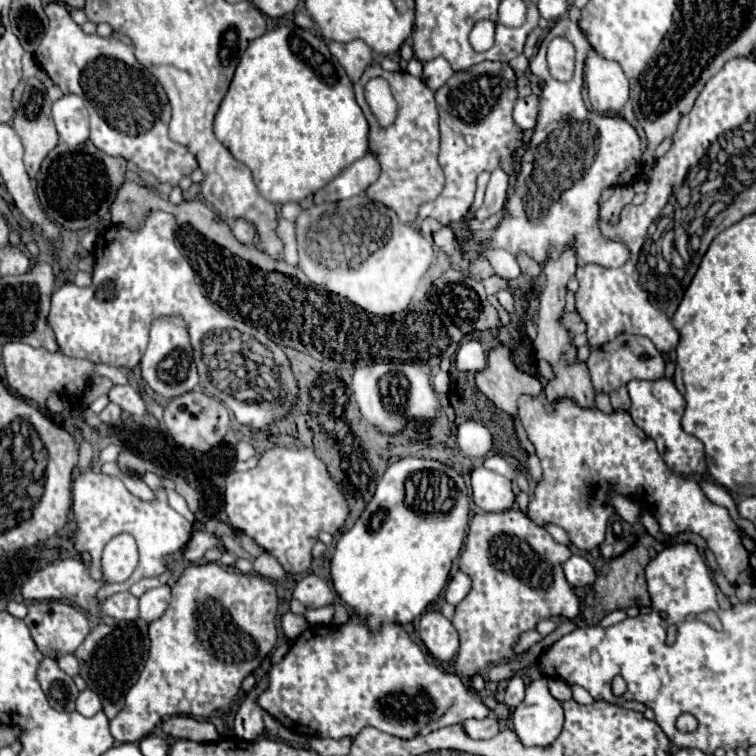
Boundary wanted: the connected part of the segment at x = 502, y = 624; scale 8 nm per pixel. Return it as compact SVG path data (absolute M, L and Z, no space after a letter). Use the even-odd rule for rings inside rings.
M506 510L496 514L476 514L470 522L470 530L466 536L466 546L460 556L460 570L470 576L472 588L466 598L456 606L456 614L452 618L454 628L460 634L460 652L456 660L458 672L464 676L474 676L490 664L498 664L502 660L514 658L514 646L520 640L520 634L534 630L540 620L550 616L566 616L576 618L580 612L580 600L572 592L570 584L564 578L562 564L572 556L568 546L562 546L552 540L544 526L534 524L522 510Z

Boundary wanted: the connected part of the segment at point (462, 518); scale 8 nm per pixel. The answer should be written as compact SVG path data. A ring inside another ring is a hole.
M410 456L388 466L388 470L378 482L374 498L368 502L358 522L348 532L344 532L336 544L336 552L332 556L332 578L340 598L352 610L356 610L356 614L364 616L370 628L380 626L380 622L412 622L444 588L452 568L452 560L460 554L466 536L468 510L470 508L466 484L462 476L450 466L438 460ZM374 514L384 514L384 520L378 530L370 528L370 518Z

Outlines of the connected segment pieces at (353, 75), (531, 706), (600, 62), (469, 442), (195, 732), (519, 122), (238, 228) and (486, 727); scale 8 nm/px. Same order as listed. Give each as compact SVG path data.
M354 40L348 44L330 42L328 48L338 58L338 62L342 64L352 82L358 82L366 66L372 62L372 50L362 40Z
M540 676L526 688L524 702L514 710L514 730L524 746L550 746L562 732L562 704L550 694L548 678Z
M590 48L584 80L588 86L590 102L598 112L616 112L628 100L628 78L622 66L614 60L602 58L594 48Z
M464 422L456 428L458 446L464 454L474 458L484 458L492 450L490 432L478 422Z
M172 716L172 718L162 722L162 730L168 736L194 740L194 742L216 742L216 740L220 740L220 734L212 722L194 720L190 716Z
M530 94L526 98L518 98L514 106L514 124L518 126L518 130L524 132L528 128L534 128L536 116L538 116L538 96Z
M244 220L232 222L232 232L234 232L234 236L236 236L242 244L254 244L256 232L252 230L252 226L248 226L248 222L244 222Z
M488 716L484 720L468 720L462 726L470 738L492 738L500 732L498 720L494 716Z

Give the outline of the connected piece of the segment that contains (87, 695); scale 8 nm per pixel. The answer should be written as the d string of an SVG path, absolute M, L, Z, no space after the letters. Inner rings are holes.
M86 688L86 690L78 696L78 700L76 700L76 710L78 710L82 716L94 716L94 714L98 714L98 712L102 710L102 702L100 702L100 698L98 698L96 692L92 692L92 690Z

